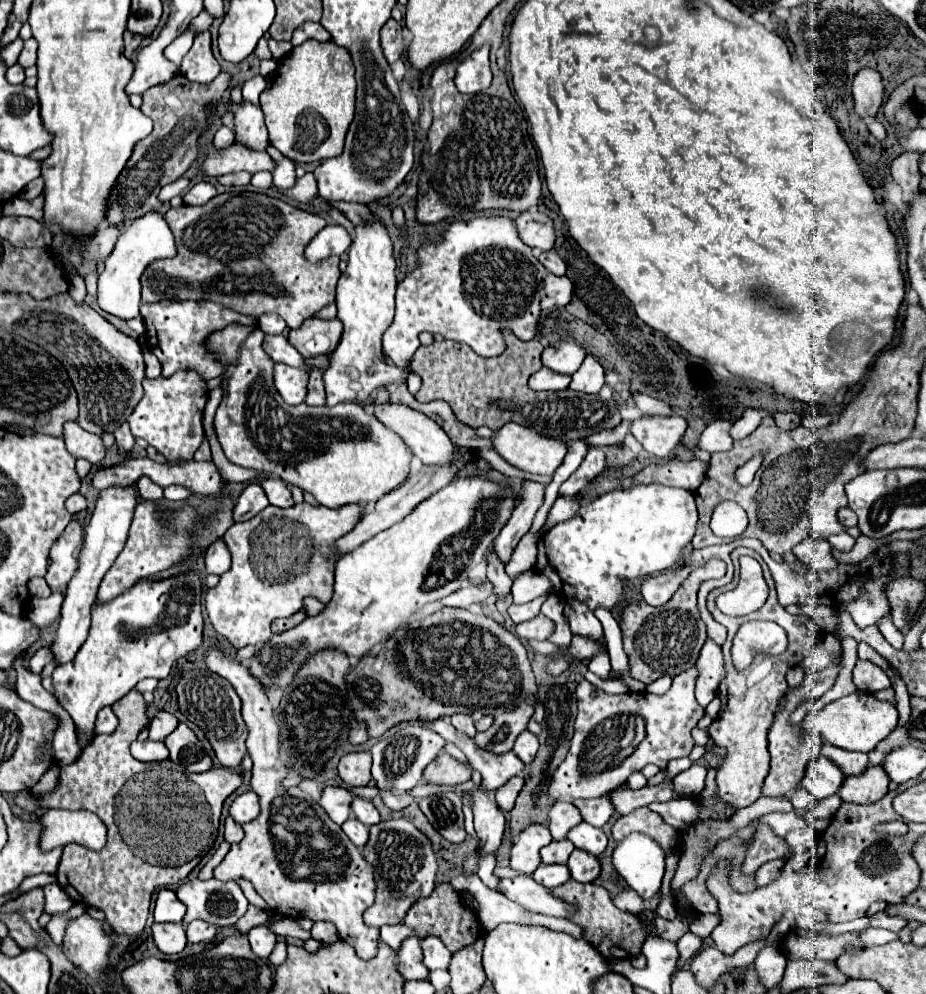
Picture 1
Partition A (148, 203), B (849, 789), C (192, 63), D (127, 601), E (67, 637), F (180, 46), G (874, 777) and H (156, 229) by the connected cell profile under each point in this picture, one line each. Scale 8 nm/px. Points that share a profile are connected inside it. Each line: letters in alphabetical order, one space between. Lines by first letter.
A
B G
C
D
E
F
H

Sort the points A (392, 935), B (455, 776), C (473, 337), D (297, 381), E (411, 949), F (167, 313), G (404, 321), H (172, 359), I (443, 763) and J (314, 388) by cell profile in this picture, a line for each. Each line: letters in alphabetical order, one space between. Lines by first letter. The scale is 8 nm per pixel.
A
B I
C G
D
E
F H
J

